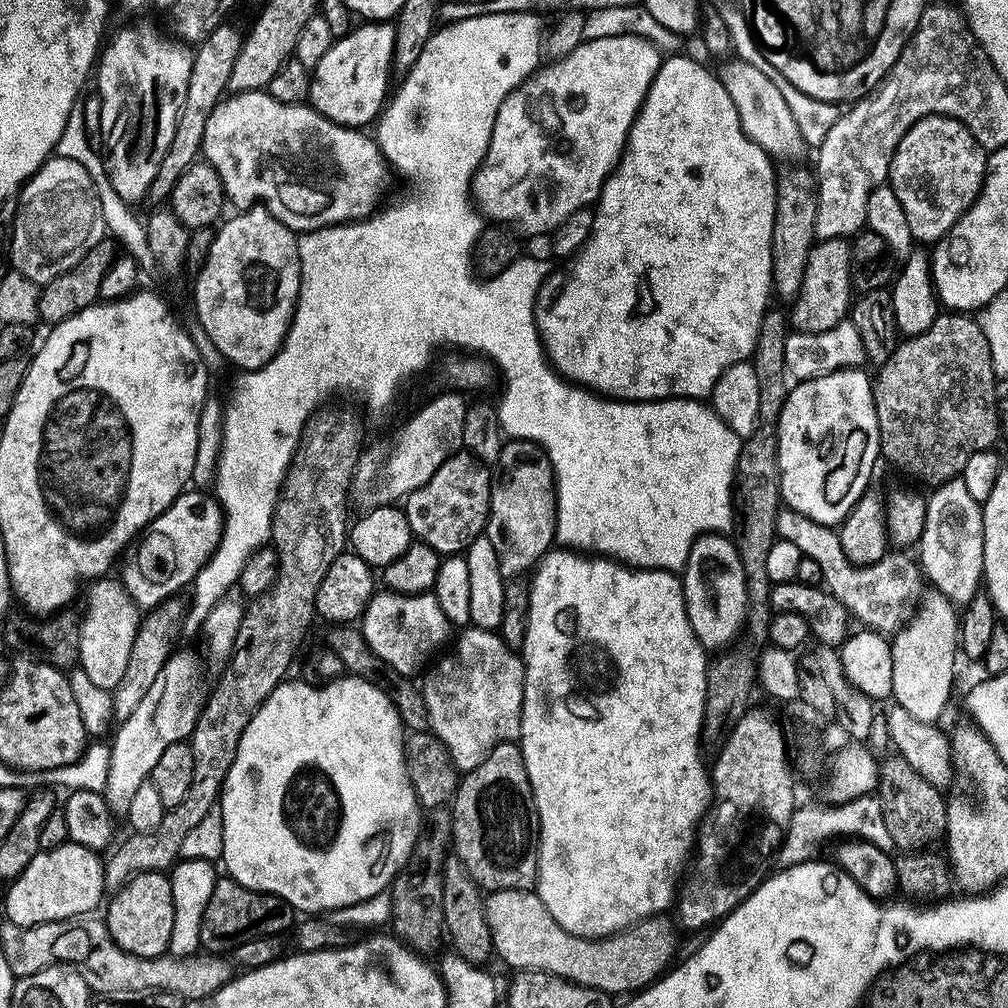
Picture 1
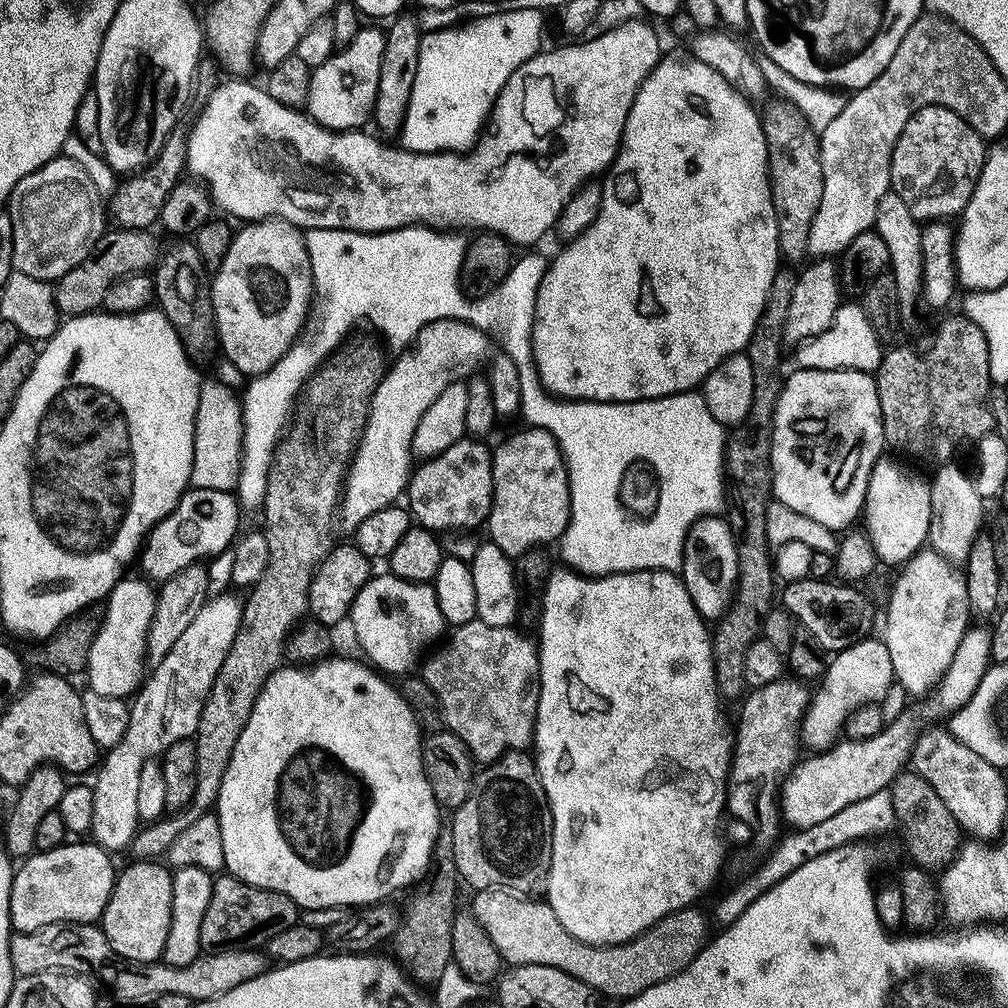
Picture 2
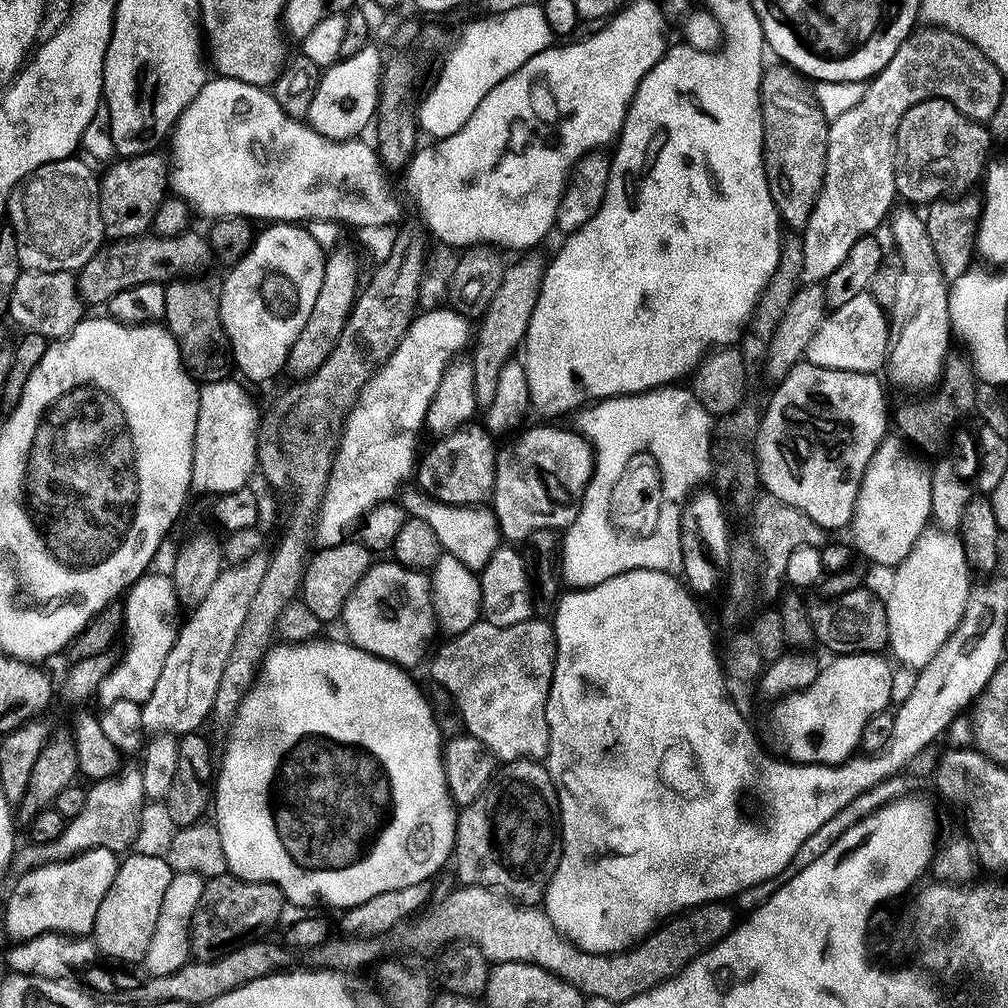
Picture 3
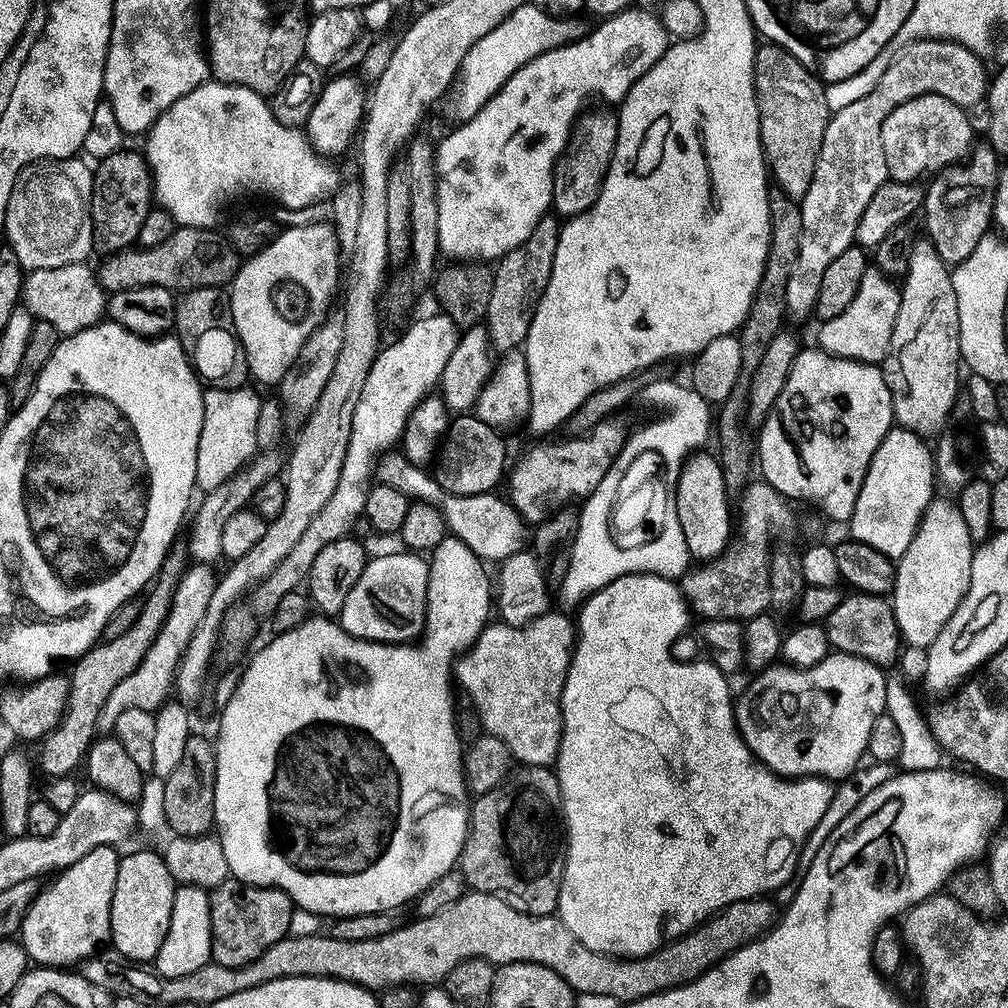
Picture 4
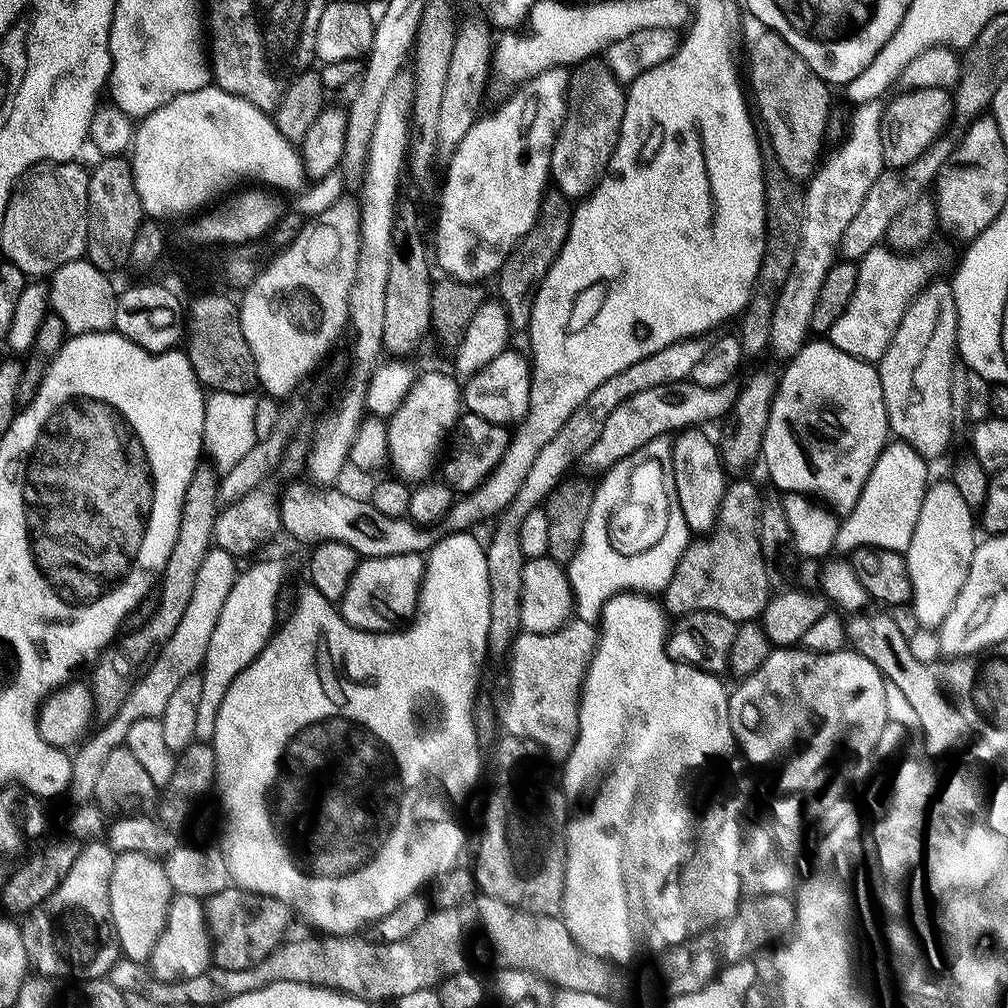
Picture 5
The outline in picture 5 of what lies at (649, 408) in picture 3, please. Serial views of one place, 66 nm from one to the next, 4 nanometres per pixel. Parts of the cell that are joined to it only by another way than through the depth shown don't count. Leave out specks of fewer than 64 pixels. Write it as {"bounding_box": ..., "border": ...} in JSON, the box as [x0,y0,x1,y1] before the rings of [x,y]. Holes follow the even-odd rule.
{"bounding_box":[566,438,690,621],"border":[[[668,438],[652,440],[642,449],[645,460],[637,459],[636,465],[619,463],[603,473],[604,481],[595,489],[581,544],[566,565],[579,619],[599,621],[605,602],[619,592],[663,593],[678,558],[688,549],[690,533],[674,486],[672,443]]]}

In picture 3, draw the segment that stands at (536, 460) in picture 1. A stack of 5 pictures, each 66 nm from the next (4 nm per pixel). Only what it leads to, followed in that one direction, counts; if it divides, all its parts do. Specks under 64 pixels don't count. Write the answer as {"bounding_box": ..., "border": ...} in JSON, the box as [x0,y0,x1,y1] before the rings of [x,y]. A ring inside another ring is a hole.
{"bounding_box":[490,423,594,542],"border":[[[540,423],[544,424],[526,429],[517,440],[510,441],[505,448],[503,445],[496,454],[496,477],[490,507],[500,524],[501,537],[508,542],[527,541],[535,531],[566,530],[580,513],[580,502],[584,499],[588,483],[592,481],[594,449],[591,443],[571,427],[551,428],[548,425],[551,423]]]}

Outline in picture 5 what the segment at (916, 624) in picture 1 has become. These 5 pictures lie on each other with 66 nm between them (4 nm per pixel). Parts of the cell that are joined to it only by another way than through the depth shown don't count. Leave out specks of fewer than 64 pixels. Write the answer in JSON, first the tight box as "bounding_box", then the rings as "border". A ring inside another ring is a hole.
{"bounding_box":[906,479,978,629],"border":[[[951,479],[929,483],[922,498],[922,510],[918,510],[918,526],[914,526],[914,538],[910,538],[906,553],[912,587],[910,609],[921,629],[939,629],[946,614],[950,614],[974,558],[978,543],[976,528],[978,532],[974,510],[966,504]]]}

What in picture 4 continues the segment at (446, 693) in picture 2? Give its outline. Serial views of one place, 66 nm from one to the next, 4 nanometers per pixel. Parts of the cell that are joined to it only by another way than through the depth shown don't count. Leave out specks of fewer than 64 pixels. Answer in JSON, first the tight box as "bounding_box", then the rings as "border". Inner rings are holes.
{"bounding_box":[454,610,577,765],"border":[[[555,610],[542,613],[521,628],[492,622],[460,653],[454,665],[455,683],[463,695],[473,700],[483,731],[500,738],[512,752],[513,761],[521,765],[555,765],[562,727],[560,699],[577,631],[573,617],[571,620]]]}

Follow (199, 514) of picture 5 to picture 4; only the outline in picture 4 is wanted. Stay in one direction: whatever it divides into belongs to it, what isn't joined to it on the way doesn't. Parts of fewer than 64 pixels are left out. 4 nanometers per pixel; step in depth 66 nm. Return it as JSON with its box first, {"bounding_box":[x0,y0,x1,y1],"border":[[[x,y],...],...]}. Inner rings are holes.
{"bounding_box":[38,542,190,777],"border":[[[180,542],[173,544],[168,549],[168,557],[162,562],[154,587],[144,596],[145,609],[142,610],[137,624],[113,641],[93,644],[89,652],[84,653],[71,665],[73,668],[68,681],[68,710],[60,719],[60,725],[38,744],[40,764],[49,772],[49,777],[71,777],[72,771],[79,764],[81,767],[85,763],[88,749],[92,747],[92,741],[98,736],[100,711],[102,706],[106,706],[106,698],[110,698],[110,692],[118,686],[118,682],[122,682],[122,678],[134,674],[142,658],[146,658],[146,650],[150,650],[154,638],[158,638],[158,634],[163,632],[176,588],[189,567],[190,557],[187,547]]]}

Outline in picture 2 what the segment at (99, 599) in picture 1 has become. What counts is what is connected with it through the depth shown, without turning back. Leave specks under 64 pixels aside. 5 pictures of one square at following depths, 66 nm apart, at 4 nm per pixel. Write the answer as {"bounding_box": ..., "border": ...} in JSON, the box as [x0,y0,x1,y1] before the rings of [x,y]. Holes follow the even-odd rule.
{"bounding_box":[87,578,157,697],"border":[[[121,578],[107,596],[104,620],[89,650],[87,687],[99,696],[131,697],[146,676],[145,640],[155,613],[157,593],[148,589],[149,585],[143,579],[128,579]]]}

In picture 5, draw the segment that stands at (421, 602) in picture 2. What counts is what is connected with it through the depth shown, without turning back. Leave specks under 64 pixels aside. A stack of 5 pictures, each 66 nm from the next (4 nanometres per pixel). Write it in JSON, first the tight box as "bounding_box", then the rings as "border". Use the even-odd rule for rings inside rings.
{"bounding_box":[338,552,425,632],"border":[[[411,552],[410,554],[394,554],[393,556],[369,556],[361,559],[354,570],[354,578],[350,578],[350,586],[346,586],[346,594],[338,602],[340,615],[346,618],[346,622],[350,622],[350,626],[361,628],[367,632],[391,632],[399,629],[401,626],[407,625],[412,617],[415,616],[416,603],[420,601],[420,586],[424,578],[425,563],[425,559],[421,556],[421,553],[418,552]]]}

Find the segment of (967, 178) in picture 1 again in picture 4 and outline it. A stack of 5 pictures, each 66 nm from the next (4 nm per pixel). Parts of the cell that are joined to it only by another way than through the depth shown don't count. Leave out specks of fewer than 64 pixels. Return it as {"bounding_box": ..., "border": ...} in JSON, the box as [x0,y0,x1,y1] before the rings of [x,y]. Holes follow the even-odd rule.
{"bounding_box":[882,94,972,184],"border":[[[922,94],[918,98],[910,98],[910,102],[902,102],[890,114],[886,114],[886,122],[882,122],[882,154],[886,154],[888,175],[898,183],[911,184],[920,182],[923,176],[936,174],[941,169],[959,165],[972,152],[972,124],[968,121],[969,113],[959,108],[950,98],[942,98],[942,94]]]}

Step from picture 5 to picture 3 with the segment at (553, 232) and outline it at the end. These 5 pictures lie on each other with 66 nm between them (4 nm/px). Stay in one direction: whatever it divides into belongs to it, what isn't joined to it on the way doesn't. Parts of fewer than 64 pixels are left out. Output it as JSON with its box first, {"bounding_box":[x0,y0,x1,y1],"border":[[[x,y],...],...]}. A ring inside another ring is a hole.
{"bounding_box":[471,250,546,409],"border":[[[532,250],[524,256],[521,260],[516,260],[507,265],[504,269],[504,277],[502,278],[502,286],[498,286],[498,294],[494,294],[494,298],[490,302],[490,306],[484,311],[482,319],[479,321],[480,332],[478,328],[478,335],[474,340],[474,348],[476,350],[471,355],[472,369],[474,370],[474,394],[476,395],[477,409],[488,409],[491,402],[494,401],[494,396],[498,392],[500,386],[500,375],[508,362],[517,355],[518,349],[523,345],[524,335],[528,333],[530,326],[530,314],[534,314],[534,306],[538,302],[538,294],[540,287],[544,281],[544,270],[546,267],[545,257],[539,256],[539,251]]]}

